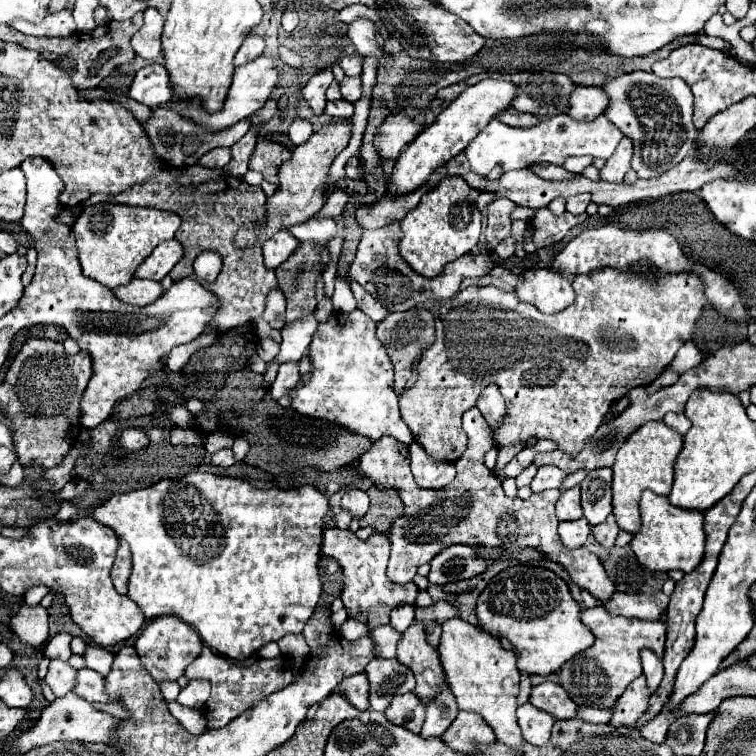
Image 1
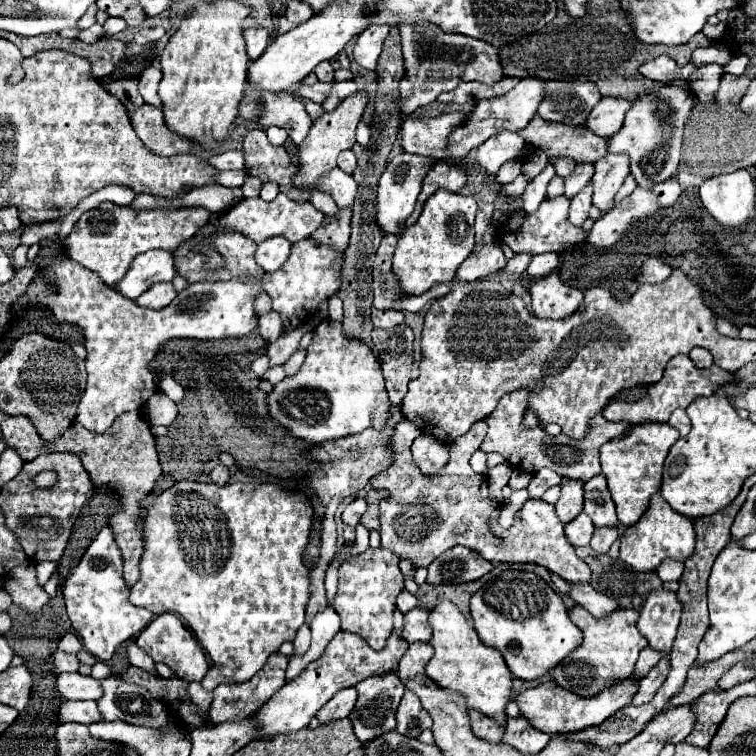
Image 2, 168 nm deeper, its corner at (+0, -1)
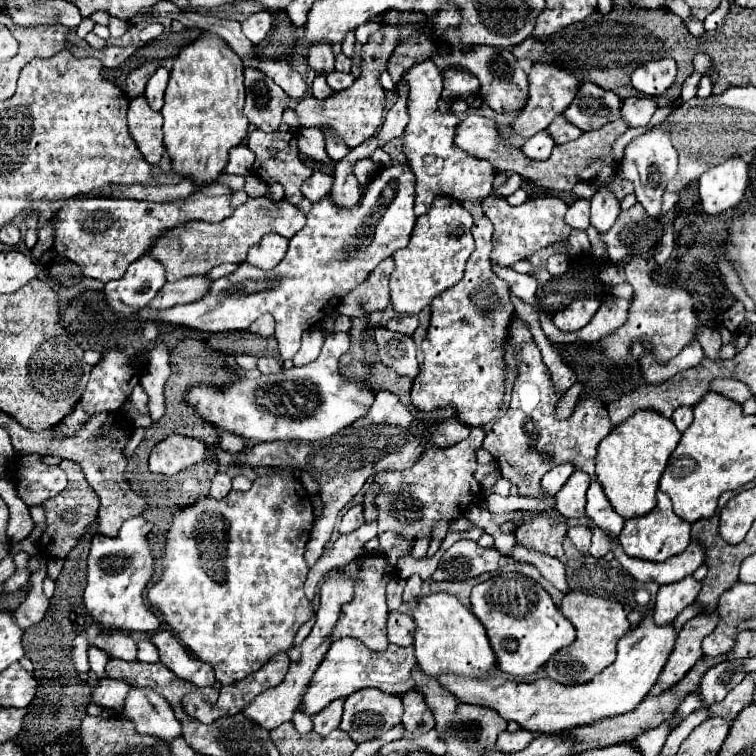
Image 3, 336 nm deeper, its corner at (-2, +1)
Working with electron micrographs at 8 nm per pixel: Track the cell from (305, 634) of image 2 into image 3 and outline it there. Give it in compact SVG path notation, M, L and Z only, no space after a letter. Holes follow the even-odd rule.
M365 523L351 535L341 535L333 548L325 552L317 563L309 570L307 580L304 584L305 595L310 603L317 594L317 586L323 575L337 567L339 563L347 563L355 557L363 555L363 545L371 541L377 535L377 523Z

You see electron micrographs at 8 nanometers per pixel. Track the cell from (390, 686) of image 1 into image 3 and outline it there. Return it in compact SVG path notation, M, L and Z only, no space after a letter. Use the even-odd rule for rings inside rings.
M363 689L345 701L341 729L355 743L379 739L383 733L401 723L401 695L383 695L383 691Z

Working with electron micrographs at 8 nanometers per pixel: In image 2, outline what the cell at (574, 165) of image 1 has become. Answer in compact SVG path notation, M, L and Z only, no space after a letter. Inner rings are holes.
M547 163L547 167L527 185L527 189L525 189L525 193L523 193L523 209L525 209L527 213L533 213L533 211L541 205L541 201L543 201L543 197L545 197L547 181L551 181L553 175L555 175L555 167L553 167L551 163Z

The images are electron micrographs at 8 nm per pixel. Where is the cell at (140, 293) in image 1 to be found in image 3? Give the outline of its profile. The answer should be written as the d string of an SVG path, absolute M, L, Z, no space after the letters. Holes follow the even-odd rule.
M187 277L179 279L175 283L165 283L155 299L149 303L151 309L169 309L173 303L191 303L199 297L203 297L209 289L211 281L205 277Z

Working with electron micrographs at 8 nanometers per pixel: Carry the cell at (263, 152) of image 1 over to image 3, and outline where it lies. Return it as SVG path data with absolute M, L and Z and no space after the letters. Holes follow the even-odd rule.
M253 129L249 133L247 139L247 147L255 153L255 167L253 167L253 175L259 177L261 181L265 181L267 185L271 183L281 183L285 187L285 199L293 205L299 205L303 201L303 193L301 193L301 185L305 183L305 179L311 177L313 169L307 167L301 159L299 159L299 149L297 149L297 137L295 131L289 133L265 133L259 129Z

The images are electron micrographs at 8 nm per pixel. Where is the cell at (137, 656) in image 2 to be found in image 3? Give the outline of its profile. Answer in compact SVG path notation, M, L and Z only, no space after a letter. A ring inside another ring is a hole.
M101 633L93 639L93 645L107 651L113 657L123 661L137 661L137 645L125 633Z

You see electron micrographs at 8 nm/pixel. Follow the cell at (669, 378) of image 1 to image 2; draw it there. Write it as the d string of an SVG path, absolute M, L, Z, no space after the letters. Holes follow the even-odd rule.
M677 355L669 361L665 375L661 377L661 381L657 381L655 385L649 385L647 395L641 401L635 403L627 403L627 401L611 401L605 411L603 417L607 421L621 421L621 423L629 423L629 425L637 425L637 423L647 423L647 421L657 421L657 423L665 423L669 419L669 415L681 407L687 409L691 405L691 401L695 401L697 397L709 397L713 395L717 389L721 389L723 385L735 381L733 373L719 369L717 365L711 365L709 369L697 369L693 365L693 361L687 355Z

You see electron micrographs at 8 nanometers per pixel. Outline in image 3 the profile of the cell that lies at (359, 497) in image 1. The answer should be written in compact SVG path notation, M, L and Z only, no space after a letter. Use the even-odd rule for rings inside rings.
M353 505L341 519L341 525L339 525L339 533L345 535L345 533L351 533L355 529L359 529L363 525L363 505Z

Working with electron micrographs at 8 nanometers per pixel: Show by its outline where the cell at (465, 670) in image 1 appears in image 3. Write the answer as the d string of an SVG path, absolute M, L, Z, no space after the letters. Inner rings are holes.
M433 593L417 603L413 609L413 619L417 623L415 629L415 659L425 675L463 675L469 679L487 677L491 669L497 667L497 657L489 645L485 635L485 627L481 621L461 605L455 595L449 593Z

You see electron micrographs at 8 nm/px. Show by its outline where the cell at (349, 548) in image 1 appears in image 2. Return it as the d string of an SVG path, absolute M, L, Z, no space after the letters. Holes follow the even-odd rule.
M367 549L339 567L339 587L333 599L333 609L341 617L341 629L363 637L371 649L381 651L387 637L393 633L395 597L405 589L403 573L399 571L399 557L389 549Z

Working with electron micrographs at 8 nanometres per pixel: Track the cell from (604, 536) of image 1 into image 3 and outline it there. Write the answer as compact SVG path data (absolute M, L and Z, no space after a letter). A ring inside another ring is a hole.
M597 527L595 533L593 533L593 543L591 543L589 553L591 553L593 557L603 557L603 555L607 555L607 553L611 551L611 541L613 541L613 537Z

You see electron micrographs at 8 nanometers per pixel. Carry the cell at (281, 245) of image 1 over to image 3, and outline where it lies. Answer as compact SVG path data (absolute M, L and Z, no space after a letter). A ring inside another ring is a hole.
M265 235L255 247L251 247L247 261L259 269L273 269L287 253L287 239L281 235Z

